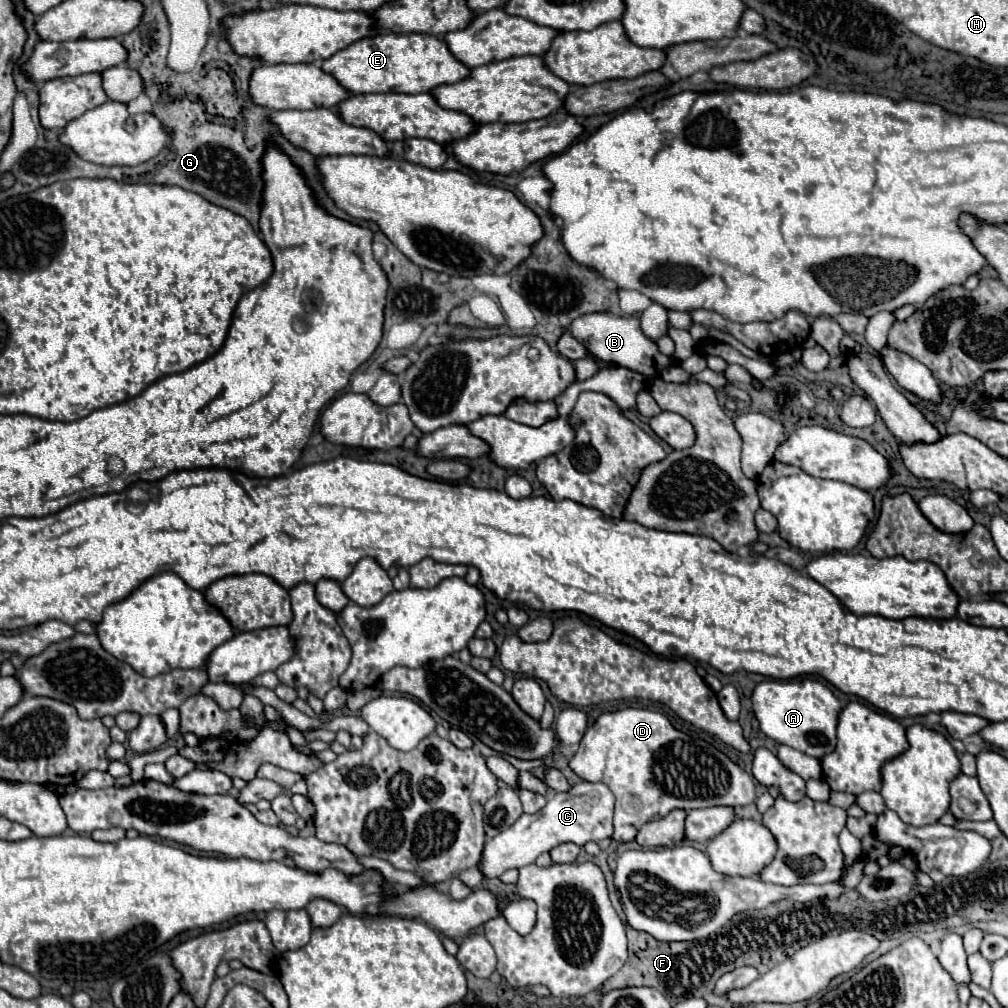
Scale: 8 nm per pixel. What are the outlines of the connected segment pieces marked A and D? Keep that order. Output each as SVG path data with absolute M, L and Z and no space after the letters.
M803 677L791 681L761 681L751 695L753 713L761 731L777 743L789 745L811 757L823 757L835 747L835 727L841 705L827 685L817 679Z
M627 707L615 713L603 713L585 731L579 751L569 761L569 767L585 781L603 781L615 795L615 841L633 841L641 825L665 817L671 809L701 809L713 805L751 805L755 801L755 779L735 765L727 755L713 745L693 739L677 731L669 719L657 711Z

